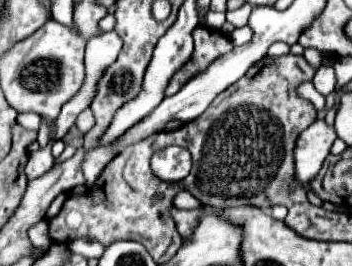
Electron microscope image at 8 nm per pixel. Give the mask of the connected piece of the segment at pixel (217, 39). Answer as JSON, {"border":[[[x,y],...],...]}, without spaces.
{"border":[[[198,25],[192,32],[194,51],[190,60],[174,76],[166,88],[166,96],[176,94],[184,82],[189,81],[198,72],[204,71],[216,58],[230,52],[234,46],[228,36],[216,33],[218,30]]]}

